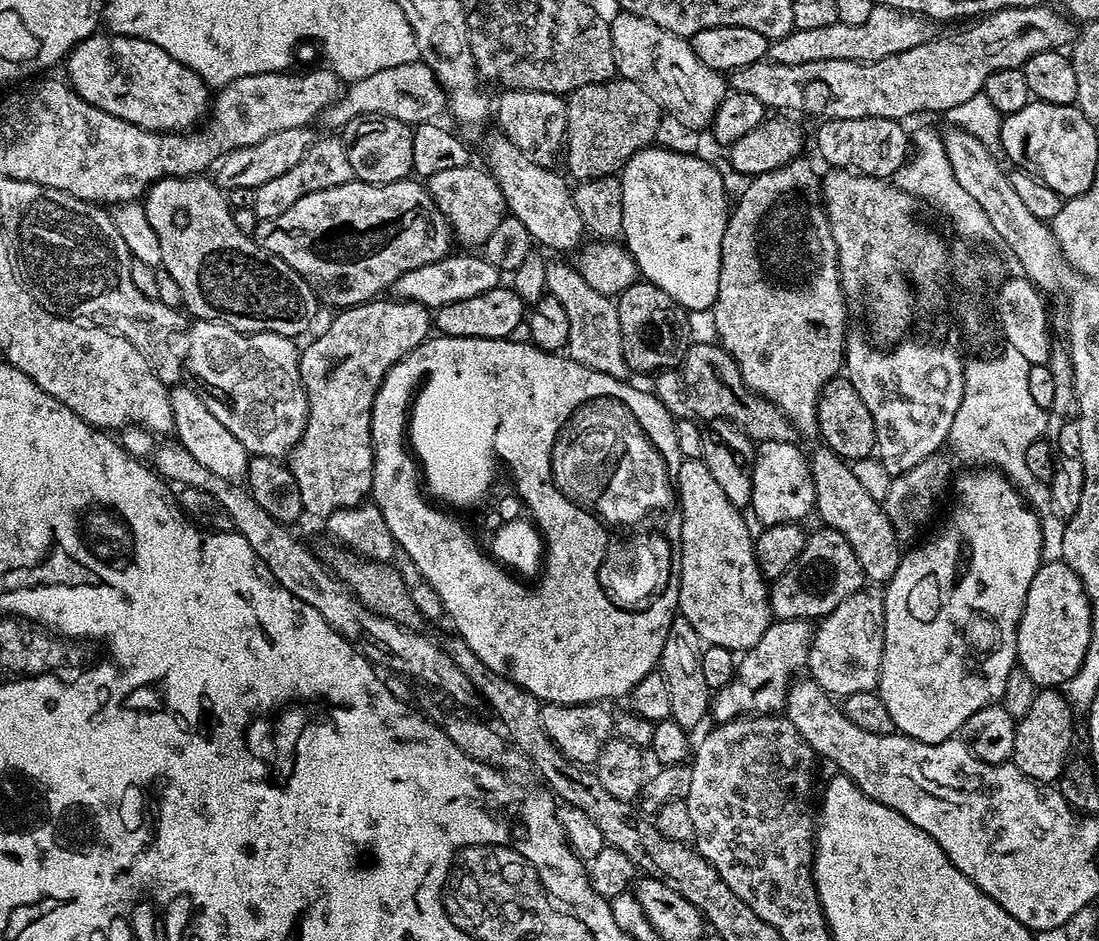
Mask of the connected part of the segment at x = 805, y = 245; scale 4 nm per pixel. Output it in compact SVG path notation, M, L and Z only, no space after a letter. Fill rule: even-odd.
M797 158L778 170L770 170L766 174L749 179L748 189L735 201L728 217L726 234L722 234L722 258L718 274L718 294L711 310L714 322L717 323L718 343L734 358L738 370L744 379L744 385L757 396L763 396L775 408L787 416L801 437L817 435L816 406L820 400L820 392L832 379L841 375L844 368L844 345L848 324L848 308L844 287L840 285L840 259L832 233L832 223L828 221L828 209L822 199L822 180L812 169L812 164L805 158Z

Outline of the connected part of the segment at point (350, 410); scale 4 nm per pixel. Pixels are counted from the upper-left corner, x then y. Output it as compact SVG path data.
M388 298L369 300L366 304L337 311L328 329L313 344L303 345L300 377L308 395L308 421L302 438L290 453L290 467L309 517L326 518L334 514L334 510L365 503L372 490L372 407L376 390L397 362L429 339L434 324L429 309L410 300L384 299Z

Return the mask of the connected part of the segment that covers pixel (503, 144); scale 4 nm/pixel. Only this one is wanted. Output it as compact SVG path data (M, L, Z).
M503 134L495 135L488 140L487 167L502 190L505 209L511 216L518 218L522 226L526 226L537 245L545 244L556 252L579 249L585 239L586 229L582 214L578 214L578 206L574 206L569 181L563 175L560 177L556 170L544 168L522 154L522 150L518 150L518 146L514 146L514 142L510 142Z

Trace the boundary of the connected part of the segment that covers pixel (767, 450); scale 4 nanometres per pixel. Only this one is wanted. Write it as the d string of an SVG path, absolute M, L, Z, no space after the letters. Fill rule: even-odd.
M762 440L759 441L756 450L756 461L754 462L754 470L752 471L752 503L750 505L751 511L756 511L756 516L761 520L761 525L767 526L770 524L795 524L797 522L803 521L803 516L810 513L816 507L816 491L814 490L814 482L812 481L812 465L810 463L809 457L804 456L804 452L799 448L799 443L793 442L791 440Z

